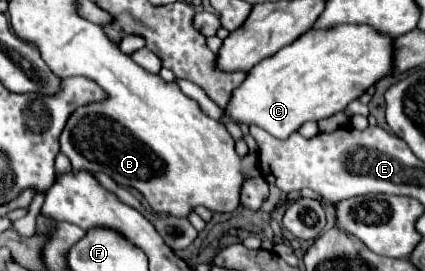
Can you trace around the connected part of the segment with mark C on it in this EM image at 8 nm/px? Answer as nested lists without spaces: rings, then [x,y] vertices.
[[[341,25],[329,31],[307,31],[297,41],[283,47],[275,55],[263,59],[249,71],[245,81],[231,93],[219,123],[227,125],[229,121],[233,121],[237,125],[247,127],[257,125],[277,139],[287,139],[291,133],[299,131],[303,123],[321,121],[337,111],[343,111],[351,101],[363,95],[381,77],[389,75],[393,69],[391,41],[393,39],[387,39],[387,35],[373,33],[371,27],[365,25]]]

